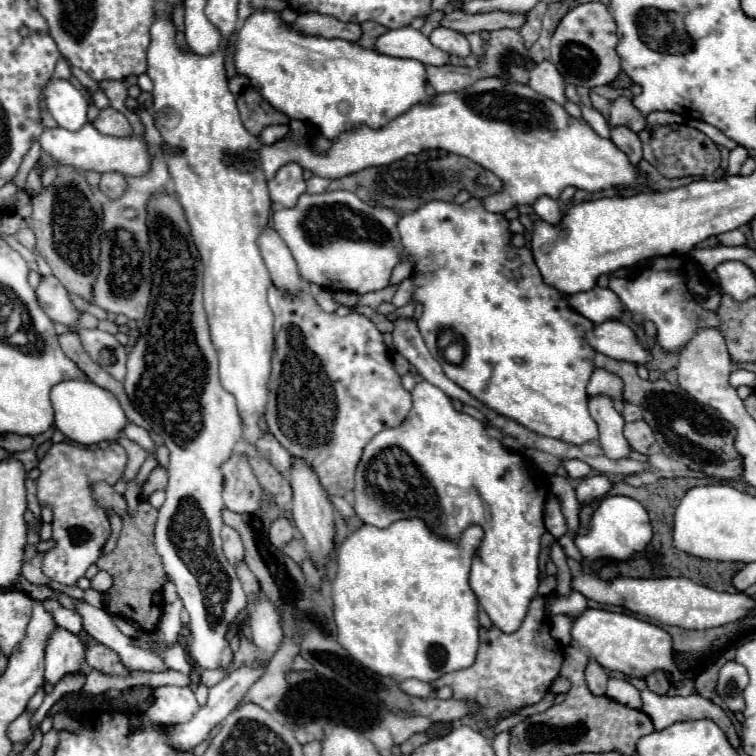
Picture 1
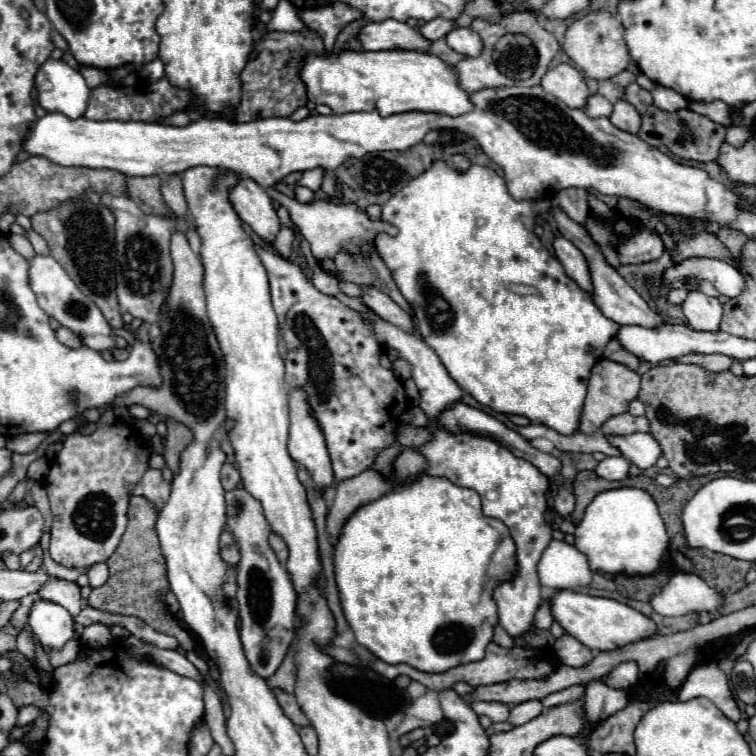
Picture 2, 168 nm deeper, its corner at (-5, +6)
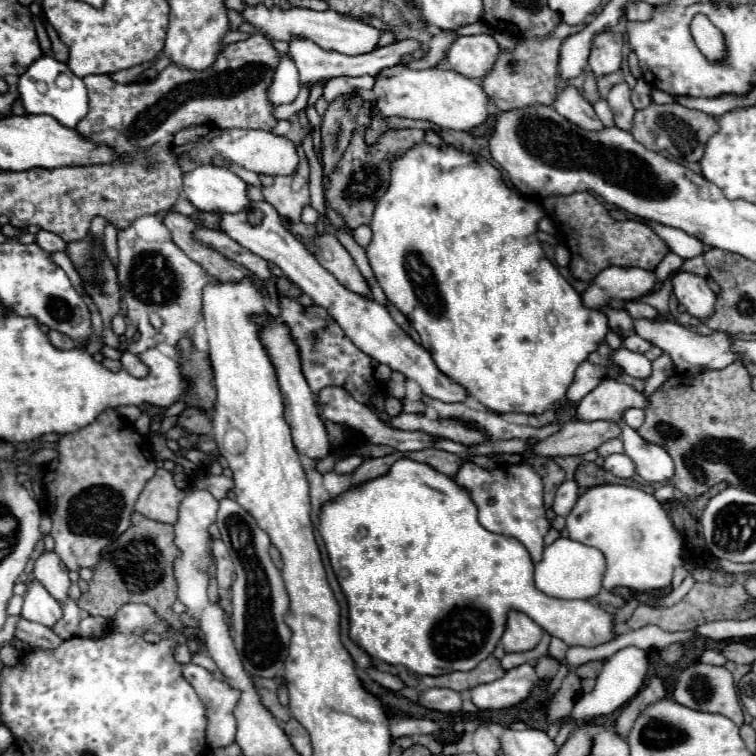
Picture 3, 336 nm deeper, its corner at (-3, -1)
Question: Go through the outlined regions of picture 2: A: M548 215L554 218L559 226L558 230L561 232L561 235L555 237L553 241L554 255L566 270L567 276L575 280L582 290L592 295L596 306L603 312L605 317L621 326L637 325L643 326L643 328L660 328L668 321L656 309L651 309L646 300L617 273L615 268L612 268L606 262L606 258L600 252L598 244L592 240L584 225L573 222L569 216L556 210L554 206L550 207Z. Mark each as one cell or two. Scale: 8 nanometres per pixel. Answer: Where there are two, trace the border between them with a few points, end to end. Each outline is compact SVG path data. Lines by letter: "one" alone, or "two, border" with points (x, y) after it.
A: two, border (561, 235), (566, 237), (584, 256), (593, 286), (592, 295)

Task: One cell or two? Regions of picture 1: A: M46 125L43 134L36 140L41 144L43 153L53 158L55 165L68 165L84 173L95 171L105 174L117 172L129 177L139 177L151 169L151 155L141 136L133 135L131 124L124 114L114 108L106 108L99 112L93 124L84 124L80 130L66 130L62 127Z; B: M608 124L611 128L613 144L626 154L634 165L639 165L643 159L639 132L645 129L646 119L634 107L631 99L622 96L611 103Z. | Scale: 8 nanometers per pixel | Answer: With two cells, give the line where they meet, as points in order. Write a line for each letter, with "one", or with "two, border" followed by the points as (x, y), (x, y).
A: two, border (93, 126), (104, 134), (116, 137), (132, 135)
B: two, border (611, 128), (617, 125), (625, 125), (637, 134)

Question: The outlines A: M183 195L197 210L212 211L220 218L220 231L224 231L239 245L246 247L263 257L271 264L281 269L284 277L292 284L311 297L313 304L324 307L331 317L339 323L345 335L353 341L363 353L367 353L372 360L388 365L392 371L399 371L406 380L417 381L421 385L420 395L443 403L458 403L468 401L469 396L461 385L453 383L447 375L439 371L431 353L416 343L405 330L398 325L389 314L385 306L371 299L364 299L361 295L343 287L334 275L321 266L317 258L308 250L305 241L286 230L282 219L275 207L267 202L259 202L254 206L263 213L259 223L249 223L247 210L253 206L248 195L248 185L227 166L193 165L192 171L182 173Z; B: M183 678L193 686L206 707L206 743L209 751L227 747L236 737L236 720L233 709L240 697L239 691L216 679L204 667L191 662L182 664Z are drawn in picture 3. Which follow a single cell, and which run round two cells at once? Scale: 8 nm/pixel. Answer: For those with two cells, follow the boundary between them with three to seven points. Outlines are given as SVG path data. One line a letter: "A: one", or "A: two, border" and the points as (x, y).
A: two, border (246, 211), (243, 210), (237, 213), (217, 211), (215, 213)
B: one

